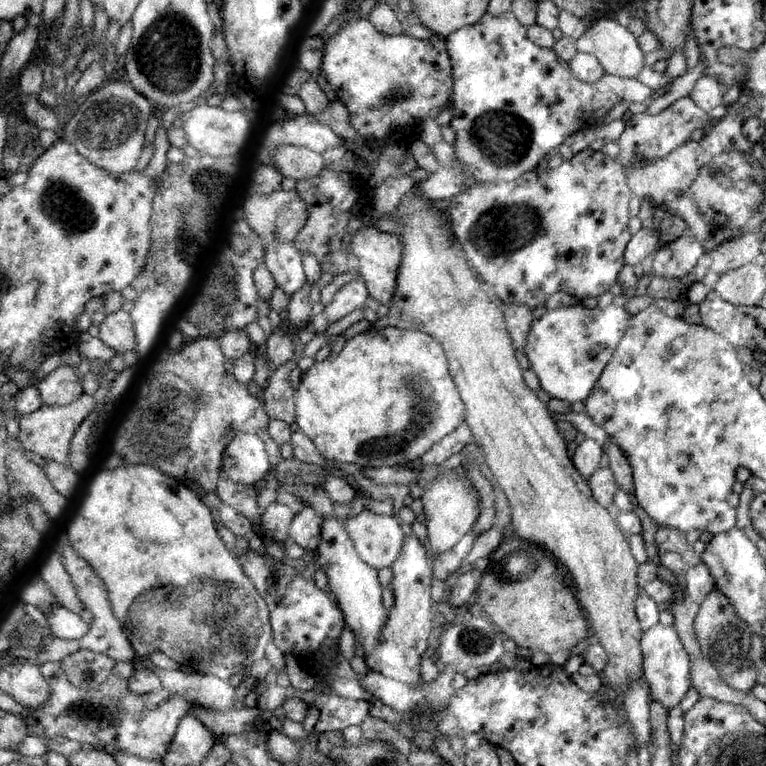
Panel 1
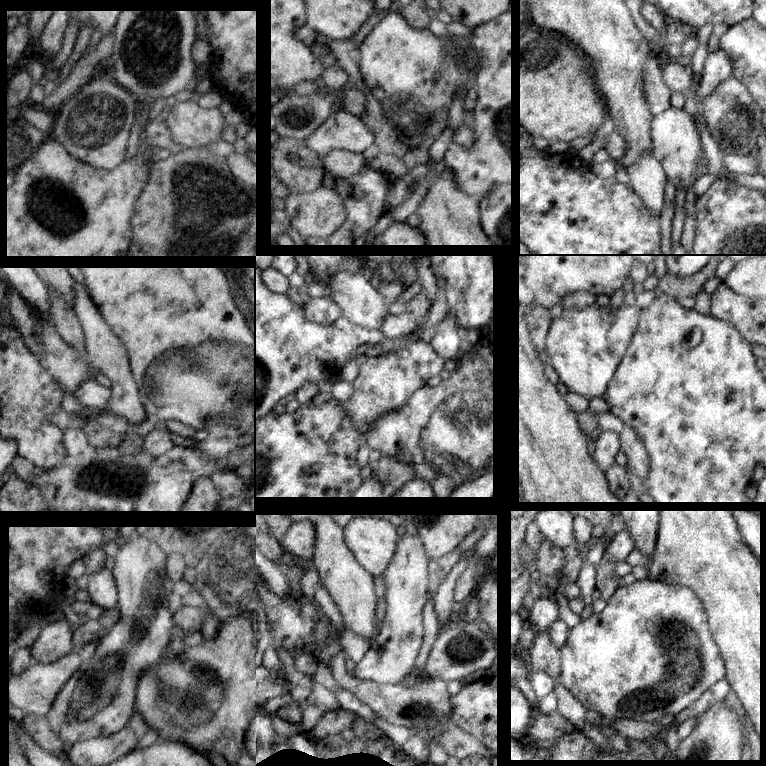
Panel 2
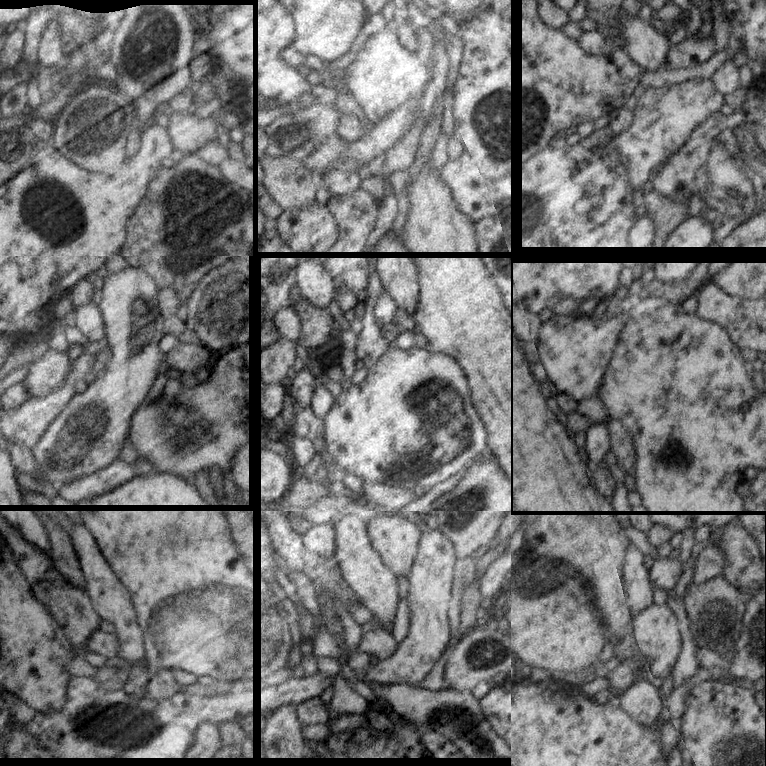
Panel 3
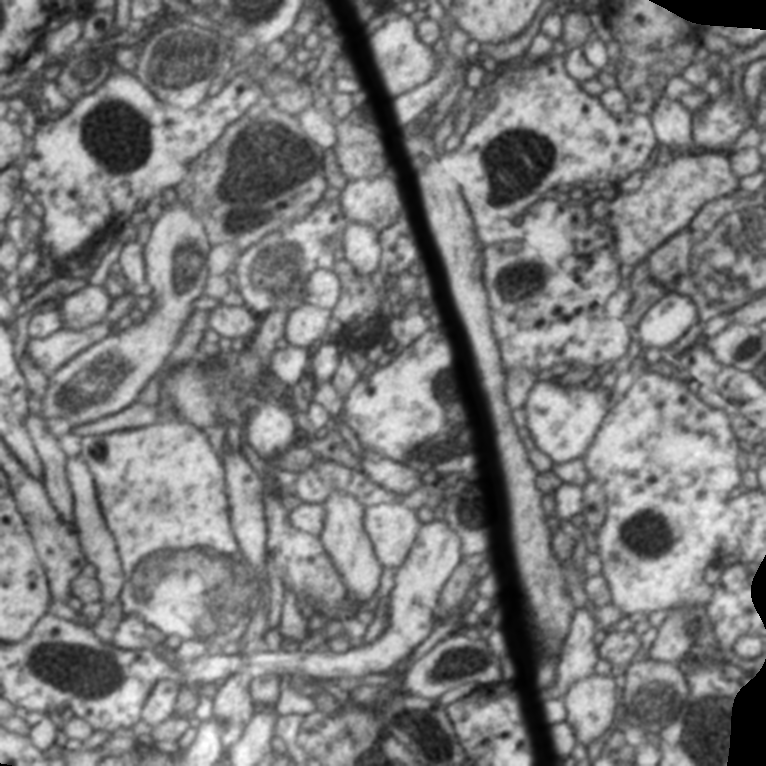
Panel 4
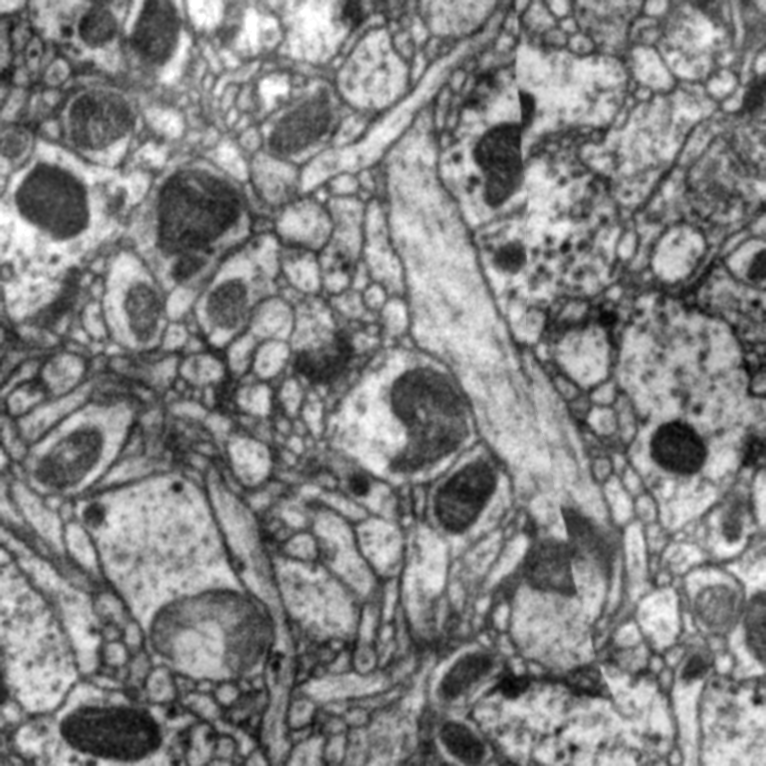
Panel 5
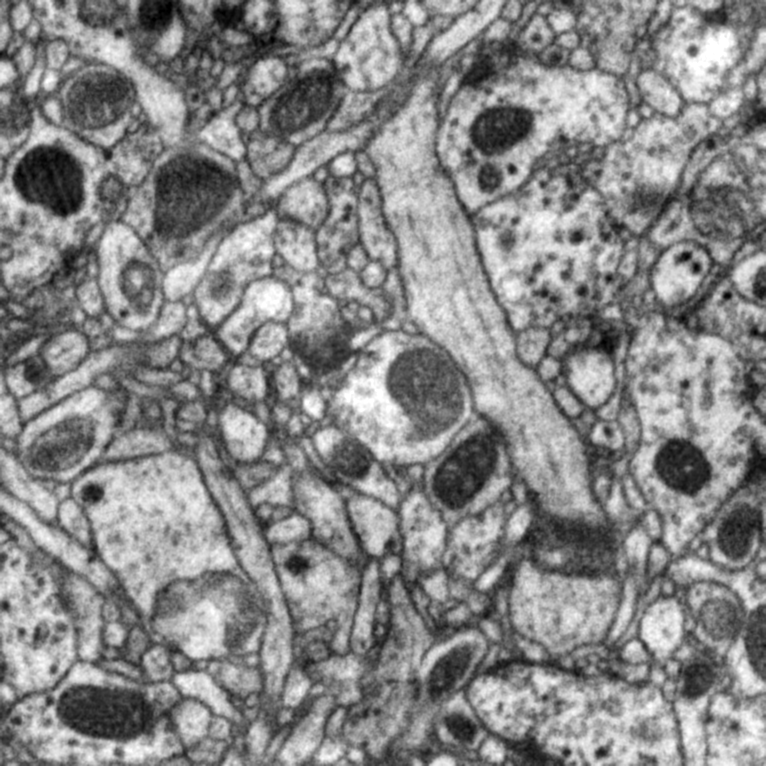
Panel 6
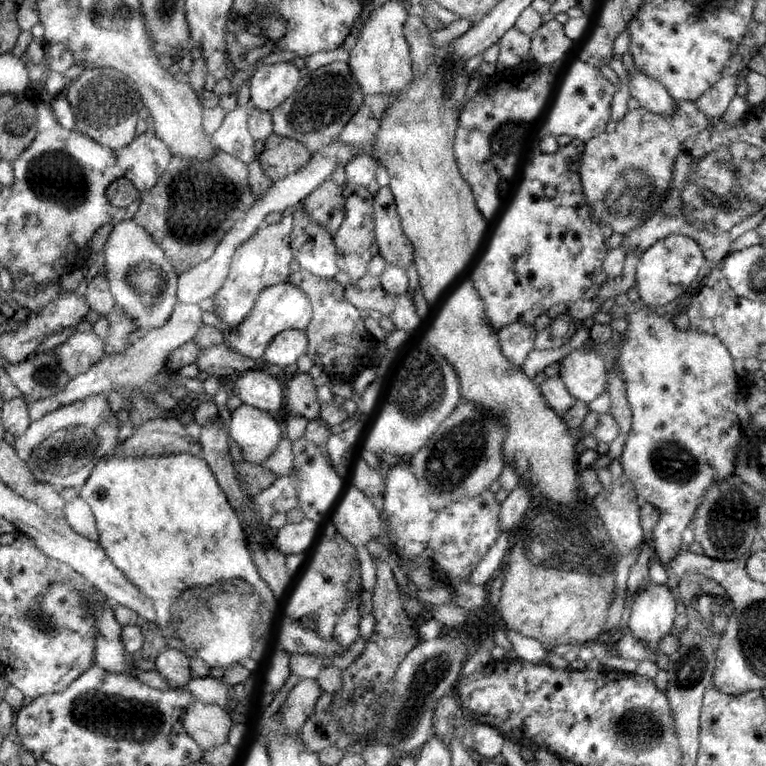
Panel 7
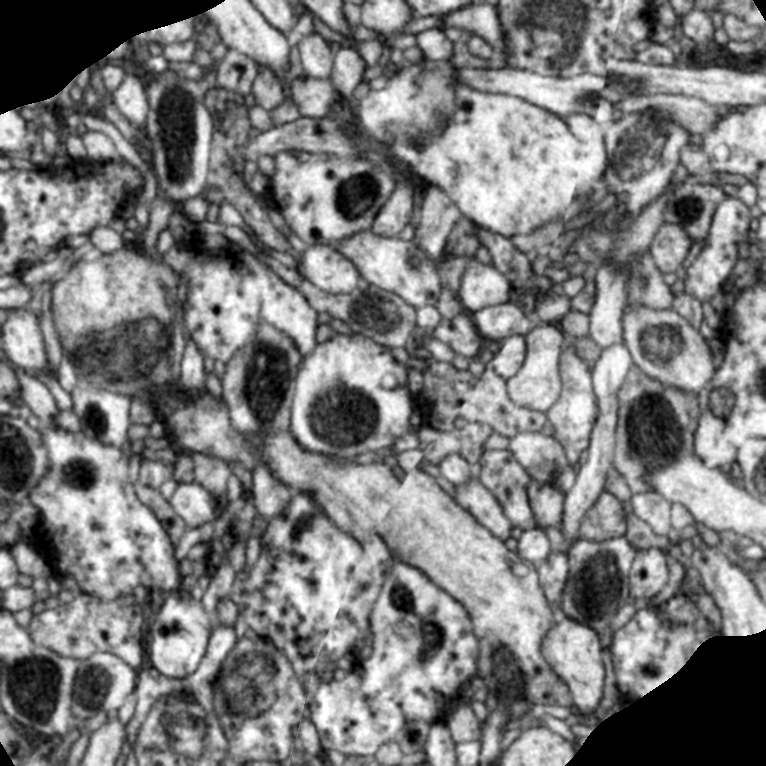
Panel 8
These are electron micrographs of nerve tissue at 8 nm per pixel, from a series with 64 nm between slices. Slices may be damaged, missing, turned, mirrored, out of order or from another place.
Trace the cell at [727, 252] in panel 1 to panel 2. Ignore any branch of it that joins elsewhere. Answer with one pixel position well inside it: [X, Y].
[480, 491]

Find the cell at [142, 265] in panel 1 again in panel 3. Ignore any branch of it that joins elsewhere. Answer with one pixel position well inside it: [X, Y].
[59, 227]

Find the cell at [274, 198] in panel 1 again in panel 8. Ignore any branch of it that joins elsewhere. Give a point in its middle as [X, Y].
[546, 502]

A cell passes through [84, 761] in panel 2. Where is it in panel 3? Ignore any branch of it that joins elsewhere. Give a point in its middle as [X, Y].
[120, 473]

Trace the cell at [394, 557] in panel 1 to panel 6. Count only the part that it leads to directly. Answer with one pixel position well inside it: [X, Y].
[378, 527]

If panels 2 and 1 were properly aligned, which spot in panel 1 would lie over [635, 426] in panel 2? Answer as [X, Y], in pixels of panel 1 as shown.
[618, 431]

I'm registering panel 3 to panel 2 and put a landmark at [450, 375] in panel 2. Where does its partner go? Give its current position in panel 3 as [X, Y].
[728, 111]

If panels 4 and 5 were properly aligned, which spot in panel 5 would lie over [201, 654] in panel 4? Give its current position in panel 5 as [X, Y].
[233, 697]

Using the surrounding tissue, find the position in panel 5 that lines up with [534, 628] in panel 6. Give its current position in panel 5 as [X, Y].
[537, 645]

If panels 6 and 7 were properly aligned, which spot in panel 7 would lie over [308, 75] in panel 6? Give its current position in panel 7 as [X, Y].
[321, 81]

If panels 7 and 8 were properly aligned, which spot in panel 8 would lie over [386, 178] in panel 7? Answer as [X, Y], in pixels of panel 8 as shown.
[508, 549]

